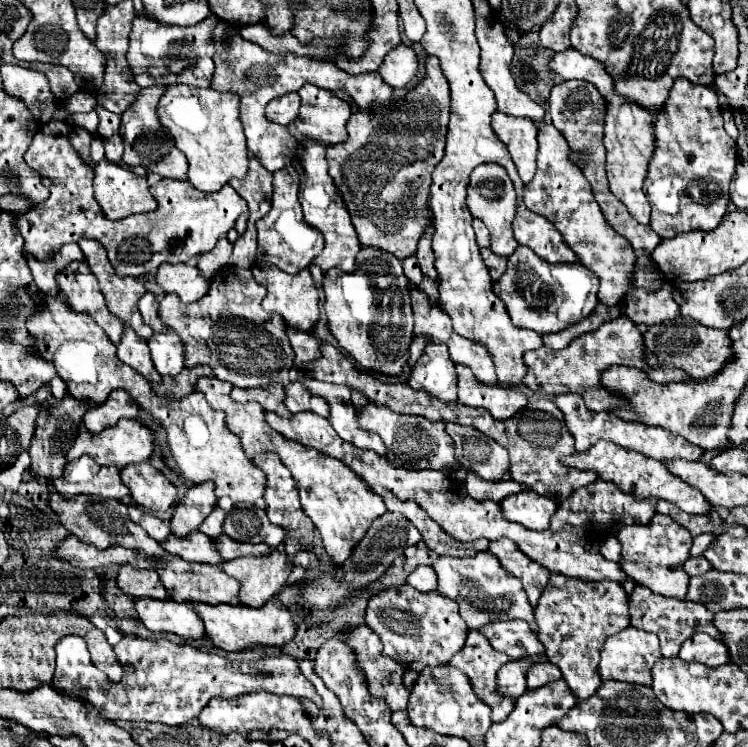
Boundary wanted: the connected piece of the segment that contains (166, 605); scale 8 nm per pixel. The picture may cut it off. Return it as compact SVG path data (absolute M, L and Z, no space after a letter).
M136 600L136 612L142 624L152 632L172 632L182 638L204 638L206 630L198 612L188 604L174 600Z

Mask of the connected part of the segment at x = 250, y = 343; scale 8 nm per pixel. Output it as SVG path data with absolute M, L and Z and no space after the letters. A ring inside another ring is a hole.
M228 268L224 274L212 278L210 288L206 292L204 298L200 298L198 302L192 304L184 304L180 302L180 298L176 298L176 294L166 294L160 300L160 320L176 330L176 334L180 334L182 344L184 344L184 364L186 368L192 368L196 364L210 364L214 370L214 376L218 380L226 380L232 382L236 388L256 388L256 386L266 386L268 382L284 382L288 384L288 372L294 368L294 354L292 348L288 346L288 336L280 338L280 330L276 330L276 326L280 326L280 320L266 320L262 318L264 312L260 312L260 302L264 300L264 286L260 286L250 270L242 270L242 268ZM256 330L264 330L264 334L268 334L268 342L264 342L264 346L260 346L260 342L256 342Z

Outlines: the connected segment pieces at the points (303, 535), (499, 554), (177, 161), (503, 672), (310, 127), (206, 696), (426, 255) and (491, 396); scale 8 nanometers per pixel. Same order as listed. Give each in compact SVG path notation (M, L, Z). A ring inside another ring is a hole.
M260 452L260 454L256 454L256 458L252 462L266 474L267 484L264 493L266 514L274 524L280 524L286 530L286 538L284 538L286 554L294 556L298 550L310 548L312 540L314 540L314 526L312 526L312 520L304 514L304 510L300 506L298 490L292 482L290 470L284 468L284 464L280 462L280 458L274 452Z
M500 538L500 540L490 542L488 552L492 552L500 560L500 564L506 570L510 570L510 574L516 574L522 580L530 604L536 606L544 586L548 584L550 570L540 566L538 562L532 562L528 556L524 556L518 550L518 546L508 538Z
M150 86L150 88L142 88L140 94L136 96L136 100L128 106L128 110L122 114L122 126L120 126L120 134L124 140L124 164L128 166L142 166L162 178L174 178L174 180L186 180L186 172L188 172L188 162L186 156L176 148L174 138L168 134L168 130L160 124L158 116L156 116L156 108L158 108L158 100L162 98L162 94L166 92L164 86Z
M526 656L520 660L510 660L498 670L498 686L502 694L522 696L526 692L526 672L532 664L548 662L546 656Z
M304 84L298 94L301 98L300 116L287 126L294 137L299 140L320 138L328 146L348 140L346 122L352 114L348 102L314 84Z
M64 636L58 646L56 646L56 674L54 674L54 686L58 690L68 690L68 692L78 692L82 688L88 690L88 702L100 710L102 718L108 722L124 720L124 722L162 722L166 726L182 726L194 718L200 716L202 708L208 704L210 698L222 696L222 698L236 698L240 694L250 694L254 690L266 690L276 696L294 696L300 700L310 700L316 702L316 706L322 704L322 698L316 694L314 686L308 682L308 678L300 672L300 666L296 658L292 656L278 656L278 658L262 658L258 662L230 662L218 654L202 652L190 644L174 644L170 640L164 642L154 642L154 640L144 640L138 636L124 636L120 644L114 646L114 652L118 656L118 662L124 666L132 666L132 672L128 676L124 674L122 682L110 684L108 678L104 676L102 670L98 670L90 660L88 646L84 638L80 636ZM78 656L84 658L84 664L78 664Z
M432 226L426 230L424 238L420 240L420 246L418 246L418 264L422 268L422 272L430 278L436 280L436 270L432 270L432 248L430 248L430 242L432 242Z
M456 364L458 378L458 400L466 406L486 408L496 420L506 420L516 416L526 408L528 400L518 388L504 386L484 386L464 364Z

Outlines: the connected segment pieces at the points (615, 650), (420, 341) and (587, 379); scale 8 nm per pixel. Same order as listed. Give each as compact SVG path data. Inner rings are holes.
M634 626L624 628L622 632L610 636L602 648L602 660L600 660L600 678L606 680L620 680L620 682L636 682L636 684L646 684L650 686L652 676L650 670L654 666L654 662L662 658L660 650L658 650L658 638L656 634L644 632L644 630L636 630Z
M414 338L412 346L410 346L410 360L408 360L410 366L414 366L414 362L420 358L426 344L428 344L428 338Z
M616 318L612 322L604 322L596 334L584 334L584 338L576 338L572 346L564 350L548 350L548 348L536 348L528 354L524 354L524 364L526 364L526 376L524 376L524 386L546 394L546 396L558 396L558 394L580 394L586 402L586 406L594 412L602 410L618 410L624 408L624 402L612 394L612 390L606 390L602 386L602 372L608 370L610 366L632 366L640 368L648 374L652 382L666 384L666 382L690 382L692 378L676 366L666 366L656 360L656 356L646 350L642 332L638 326L632 326L628 318Z

